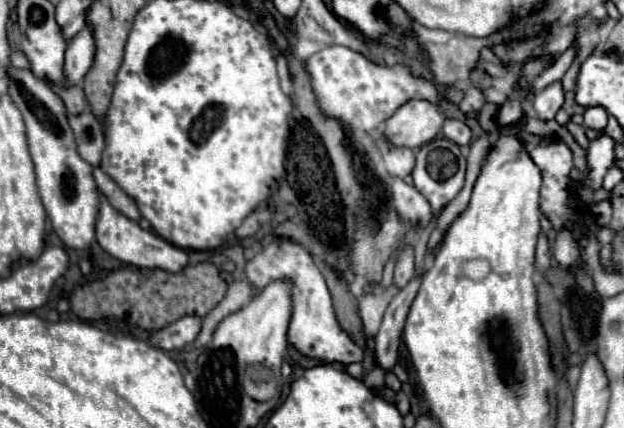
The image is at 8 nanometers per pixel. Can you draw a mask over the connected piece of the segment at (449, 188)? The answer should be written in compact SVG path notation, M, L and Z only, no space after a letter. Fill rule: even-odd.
M434 139L434 141L422 145L420 151L416 153L416 165L412 169L412 179L414 179L416 189L430 201L434 211L438 211L444 205L448 205L460 193L460 189L464 185L464 175L466 175L466 159L462 157L460 149L454 143L446 141L446 139ZM440 147L446 147L448 151L452 151L456 155L456 163L458 163L458 171L452 177L448 177L446 181L432 179L428 169L426 169L428 155L434 149L440 149Z

